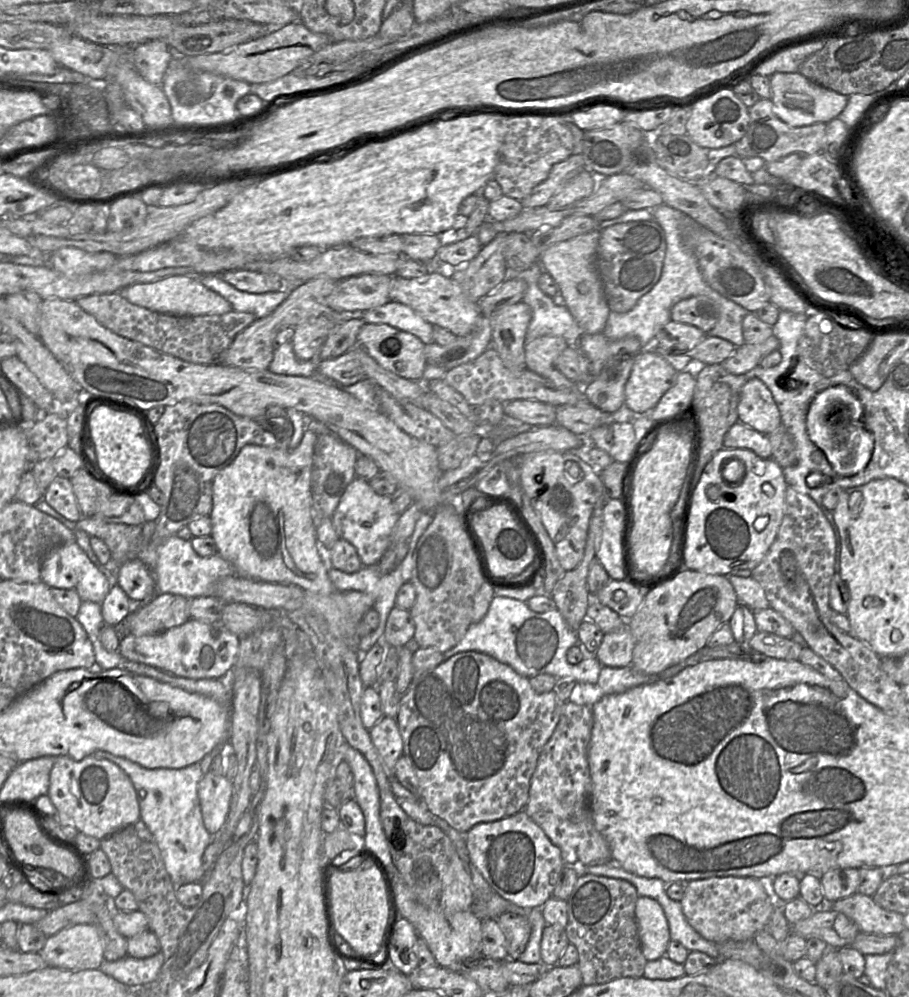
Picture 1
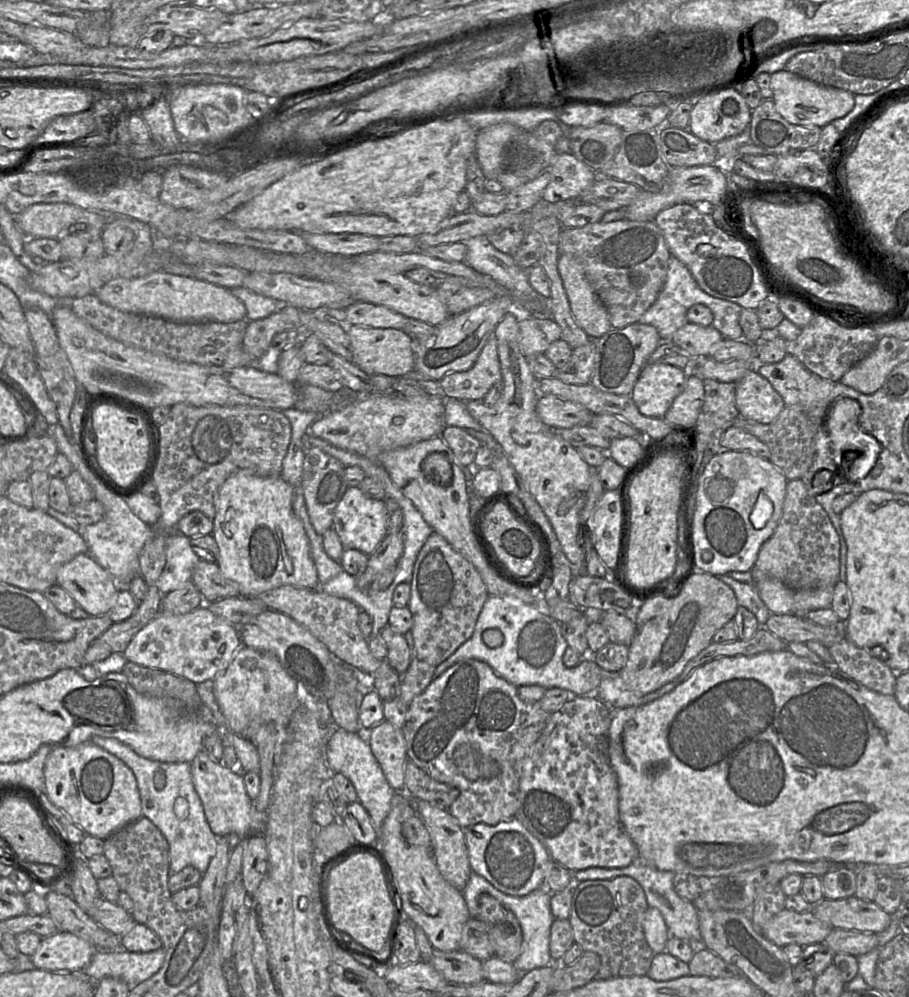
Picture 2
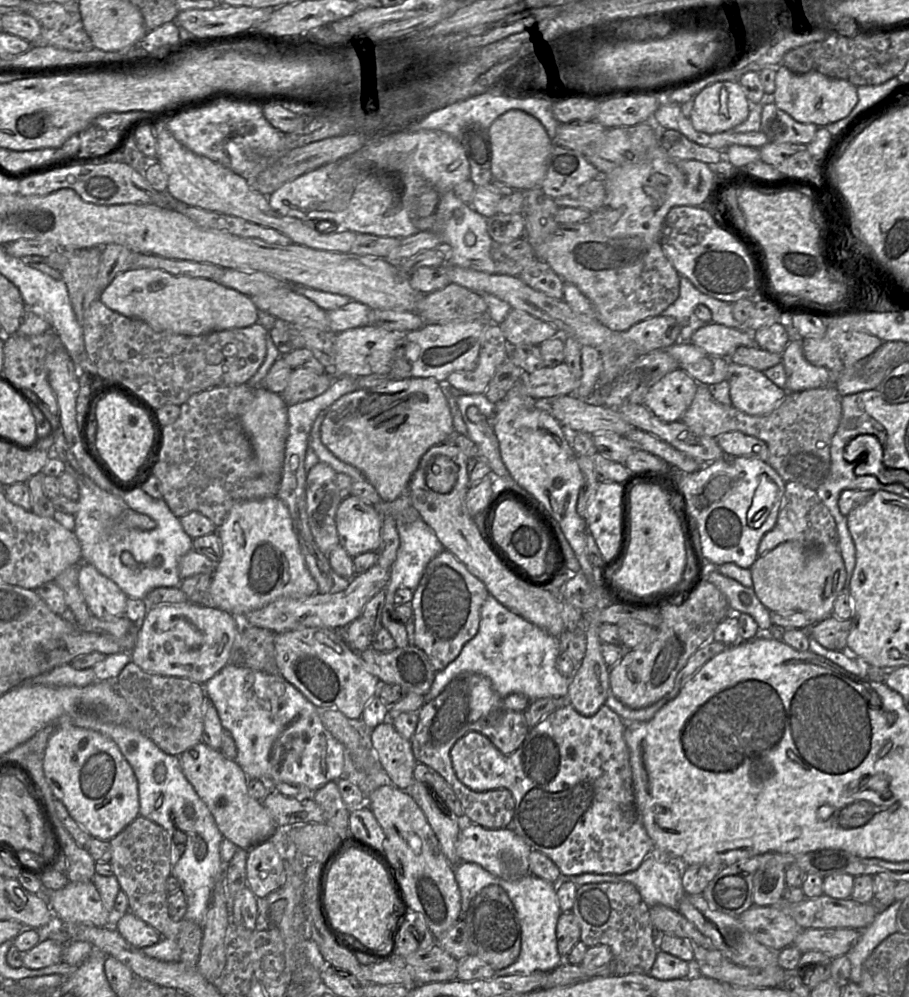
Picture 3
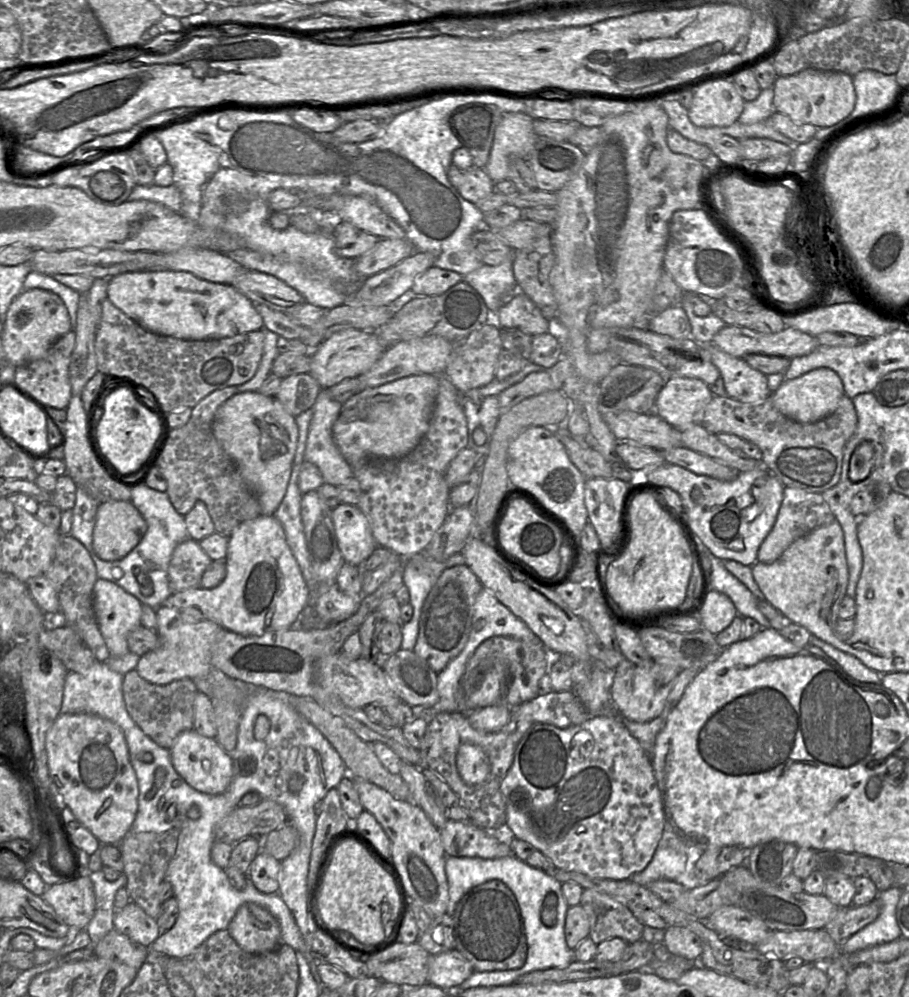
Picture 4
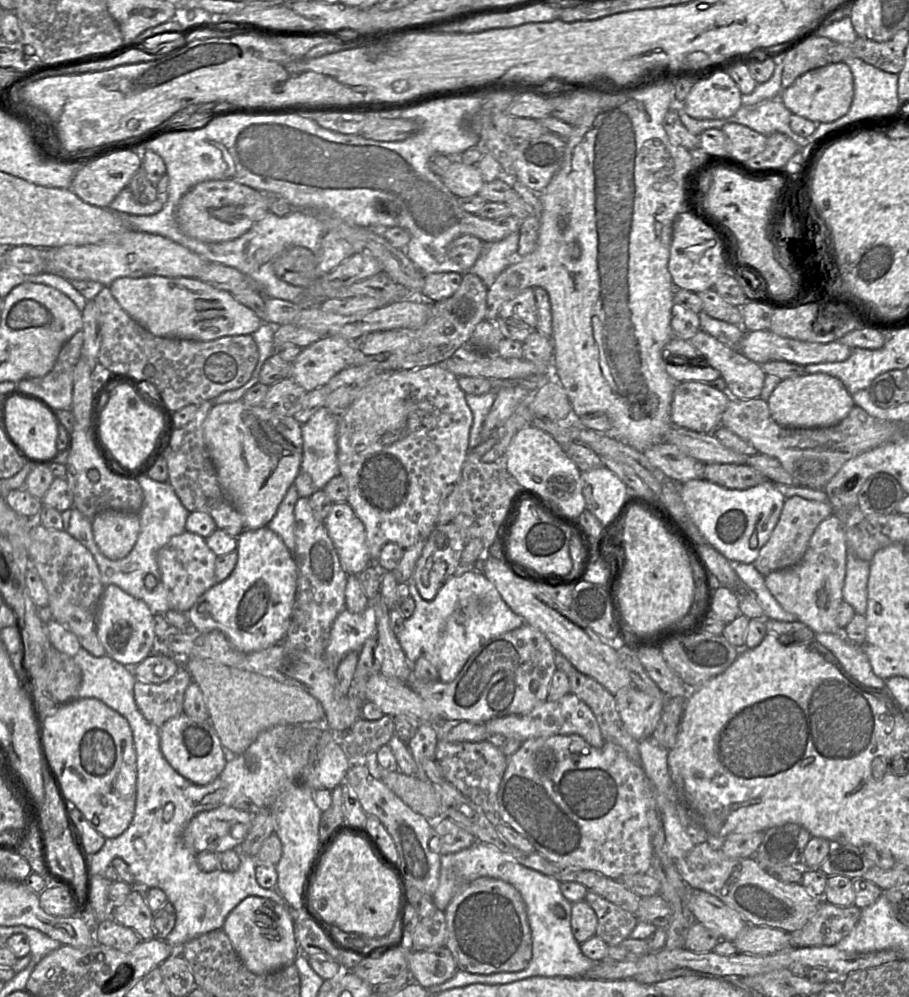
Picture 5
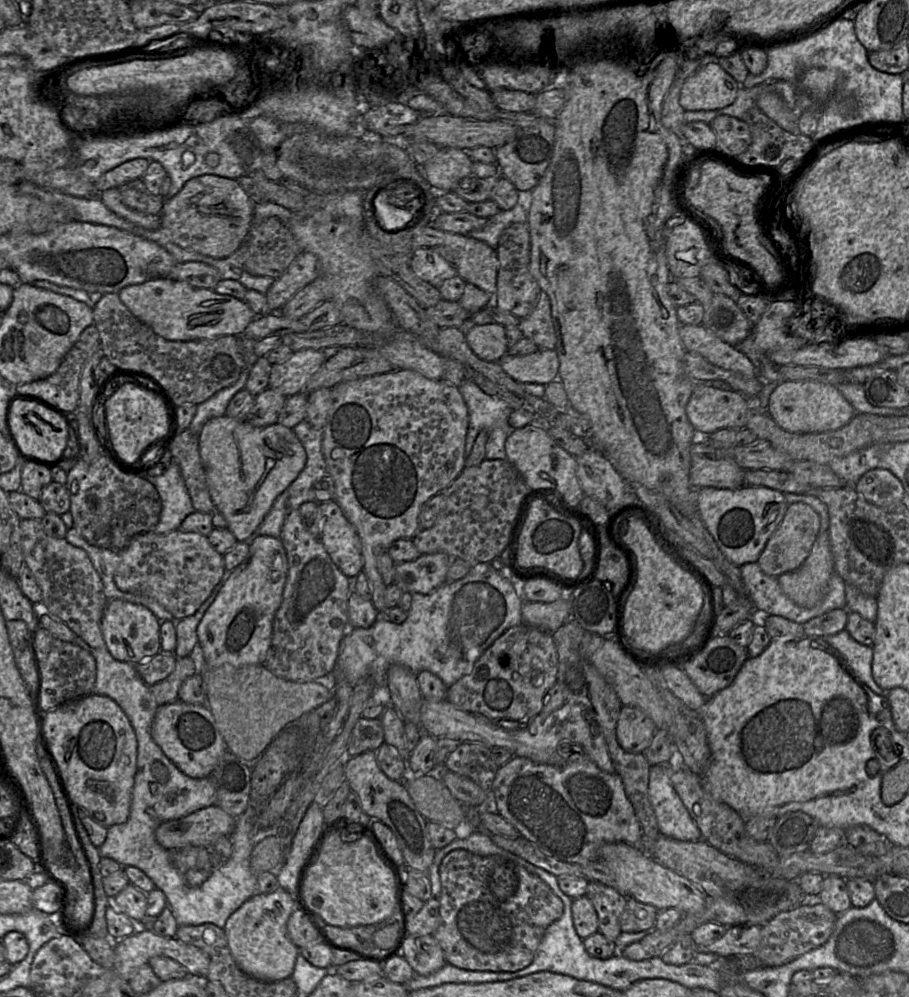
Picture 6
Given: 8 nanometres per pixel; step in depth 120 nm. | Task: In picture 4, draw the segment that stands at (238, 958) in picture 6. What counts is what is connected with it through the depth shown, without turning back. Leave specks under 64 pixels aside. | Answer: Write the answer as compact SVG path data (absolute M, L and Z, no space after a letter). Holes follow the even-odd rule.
M255 903L241 905L226 928L245 952L261 954L283 943L279 921Z

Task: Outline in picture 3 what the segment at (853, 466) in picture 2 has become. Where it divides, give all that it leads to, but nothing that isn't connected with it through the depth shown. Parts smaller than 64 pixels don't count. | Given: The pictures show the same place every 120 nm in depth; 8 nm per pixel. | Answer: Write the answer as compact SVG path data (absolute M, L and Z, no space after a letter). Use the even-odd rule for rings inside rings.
M861 434L853 438L845 448L844 458L848 462L857 461L856 476L878 475L883 449L875 435Z

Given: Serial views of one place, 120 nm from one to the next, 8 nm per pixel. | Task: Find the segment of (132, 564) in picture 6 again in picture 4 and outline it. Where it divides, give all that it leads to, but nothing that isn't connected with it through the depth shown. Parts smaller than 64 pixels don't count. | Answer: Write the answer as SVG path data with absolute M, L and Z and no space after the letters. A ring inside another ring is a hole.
M195 539L178 544L168 567L172 592L201 587L202 575L212 561Z

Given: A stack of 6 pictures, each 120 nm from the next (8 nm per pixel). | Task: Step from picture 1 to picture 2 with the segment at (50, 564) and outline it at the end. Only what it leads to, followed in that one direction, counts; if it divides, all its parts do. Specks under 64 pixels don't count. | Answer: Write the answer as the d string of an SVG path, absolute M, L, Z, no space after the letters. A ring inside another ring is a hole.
M81 553L57 571L56 584L66 590L90 616L107 615L116 604L120 586L89 553Z

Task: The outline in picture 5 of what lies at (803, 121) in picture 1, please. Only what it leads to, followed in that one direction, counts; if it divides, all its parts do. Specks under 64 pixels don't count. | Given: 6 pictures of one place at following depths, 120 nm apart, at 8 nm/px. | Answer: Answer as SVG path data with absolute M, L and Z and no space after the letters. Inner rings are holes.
M845 62L831 63L809 70L780 93L782 102L792 114L815 124L833 122L844 116L850 109L853 96L853 76Z

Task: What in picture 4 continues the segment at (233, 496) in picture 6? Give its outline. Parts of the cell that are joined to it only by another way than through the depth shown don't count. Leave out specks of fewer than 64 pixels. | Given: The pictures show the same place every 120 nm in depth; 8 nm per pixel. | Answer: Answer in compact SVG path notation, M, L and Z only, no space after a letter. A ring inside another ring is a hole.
M258 391L242 392L219 406L213 418L212 431L257 497L261 514L274 515L285 496L297 449L299 430L295 417L275 397L264 396Z

